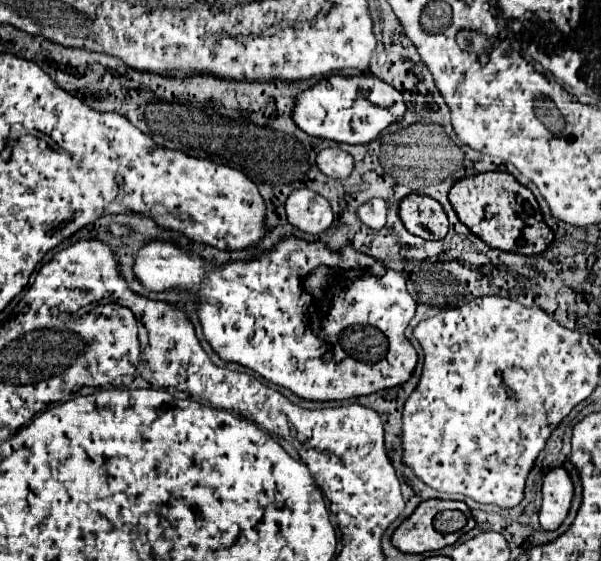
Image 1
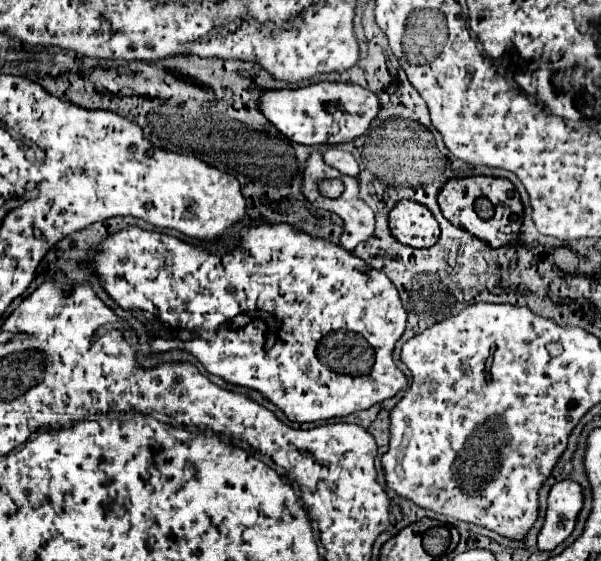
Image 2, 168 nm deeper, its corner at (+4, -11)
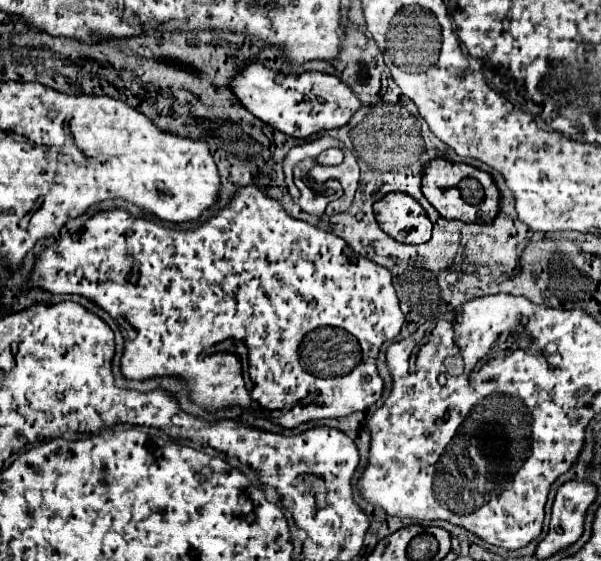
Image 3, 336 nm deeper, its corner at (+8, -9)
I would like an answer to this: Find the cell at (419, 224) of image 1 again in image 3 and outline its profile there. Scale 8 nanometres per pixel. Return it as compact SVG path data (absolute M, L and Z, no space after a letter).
M390 192L374 204L380 228L402 244L424 244L432 236L432 222L424 208L404 192Z

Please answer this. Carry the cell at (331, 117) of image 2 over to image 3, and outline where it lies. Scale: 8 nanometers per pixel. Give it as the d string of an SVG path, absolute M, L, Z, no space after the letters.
M248 62L238 68L236 76L230 80L230 88L240 104L256 118L294 138L308 138L330 128L340 128L348 124L352 114L360 108L358 98L344 86L344 82L340 82L340 78L316 70L282 74L260 62Z

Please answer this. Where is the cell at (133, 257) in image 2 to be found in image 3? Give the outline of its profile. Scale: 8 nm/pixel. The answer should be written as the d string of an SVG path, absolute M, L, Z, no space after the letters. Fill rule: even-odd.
M254 184L238 188L232 194L228 206L218 210L212 218L208 218L206 222L202 222L194 230L164 228L148 218L132 216L124 208L100 210L86 220L86 240L70 240L68 250L64 250L64 246L58 246L56 250L46 248L44 252L40 252L36 256L36 264L28 276L28 282L20 290L28 292L32 288L40 288L50 294L80 294L80 296L88 298L90 302L98 304L110 316L122 316L124 320L128 320L130 326L138 330L138 334L136 334L136 340L130 340L122 352L120 370L122 370L124 378L128 378L128 380L150 380L150 378L160 378L160 376L182 378L190 388L190 396L192 396L194 404L198 404L206 412L218 412L222 408L236 408L236 406L248 408L250 402L254 400L266 410L276 410L278 414L282 412L280 424L284 428L296 428L304 422L322 420L322 418L340 418L340 416L348 416L352 412L360 412L360 410L366 410L368 406L372 406L380 398L382 386L384 386L382 378L376 372L376 358L378 358L380 346L382 346L382 342L396 338L400 334L402 324L404 324L404 316L398 306L398 298L396 298L396 292L392 286L390 272L384 266L378 266L372 260L362 258L360 254L354 256L354 252L348 248L348 244L342 238L338 238L336 234L320 230L308 222L302 222L302 220L288 216L286 210L278 204L278 200L268 198ZM229 337L234 340L242 340L248 348L248 374L250 374L250 382L252 382L250 390L244 386L242 366L236 360L236 356L232 356L232 354L212 354L212 356L204 356L204 358L200 356L204 350L212 348L218 342L228 340Z

